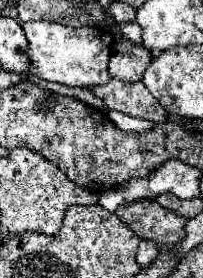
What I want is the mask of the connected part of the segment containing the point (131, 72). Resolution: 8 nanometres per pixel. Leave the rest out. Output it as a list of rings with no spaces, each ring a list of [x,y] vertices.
[[[125,39],[115,43],[113,47],[113,55],[109,61],[109,75],[125,83],[141,81],[149,63],[151,63],[151,53],[143,45],[133,45],[131,41]]]

